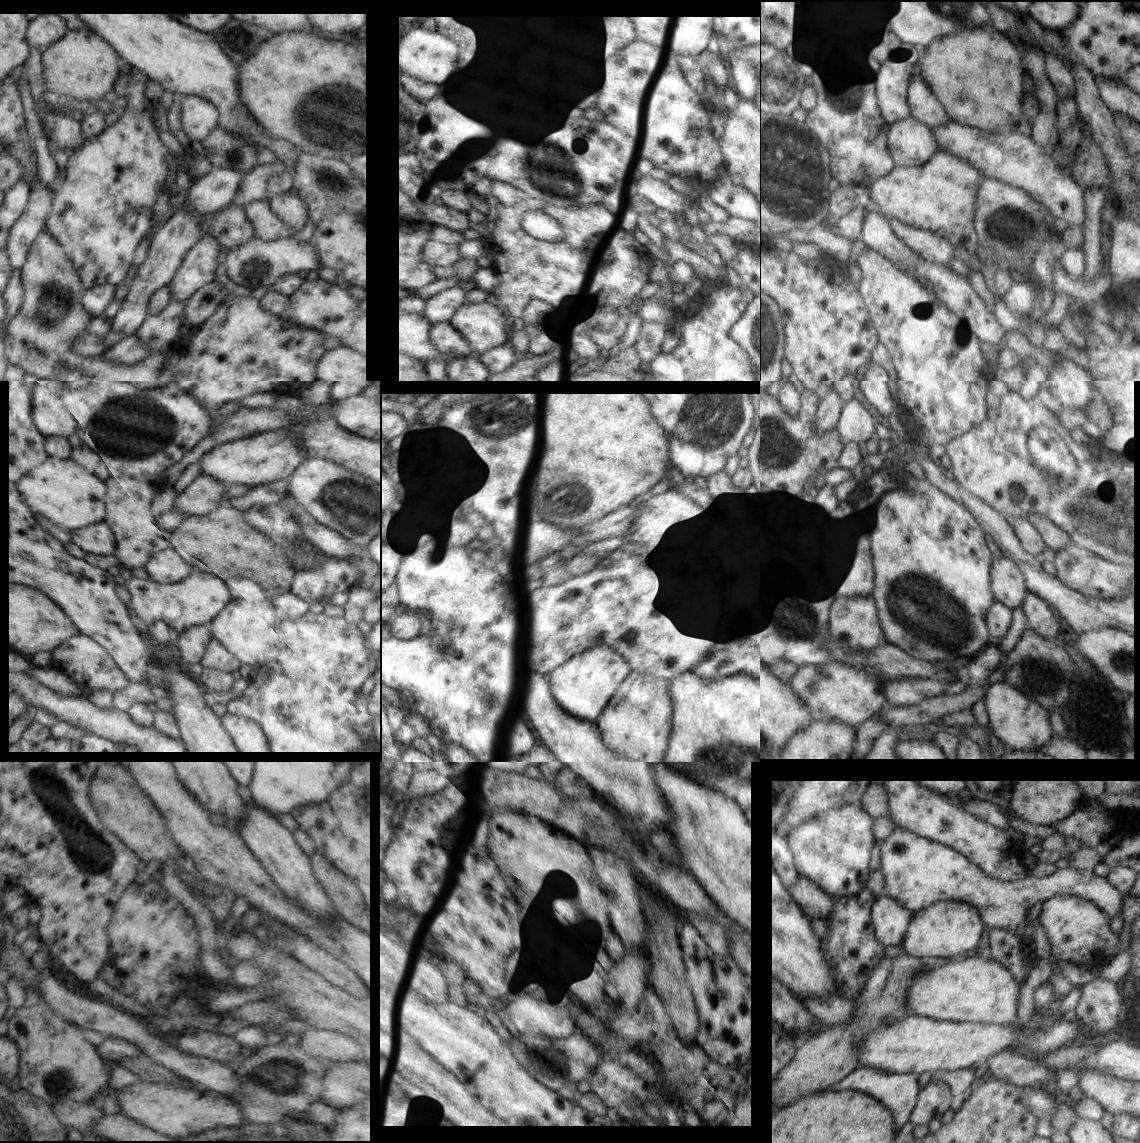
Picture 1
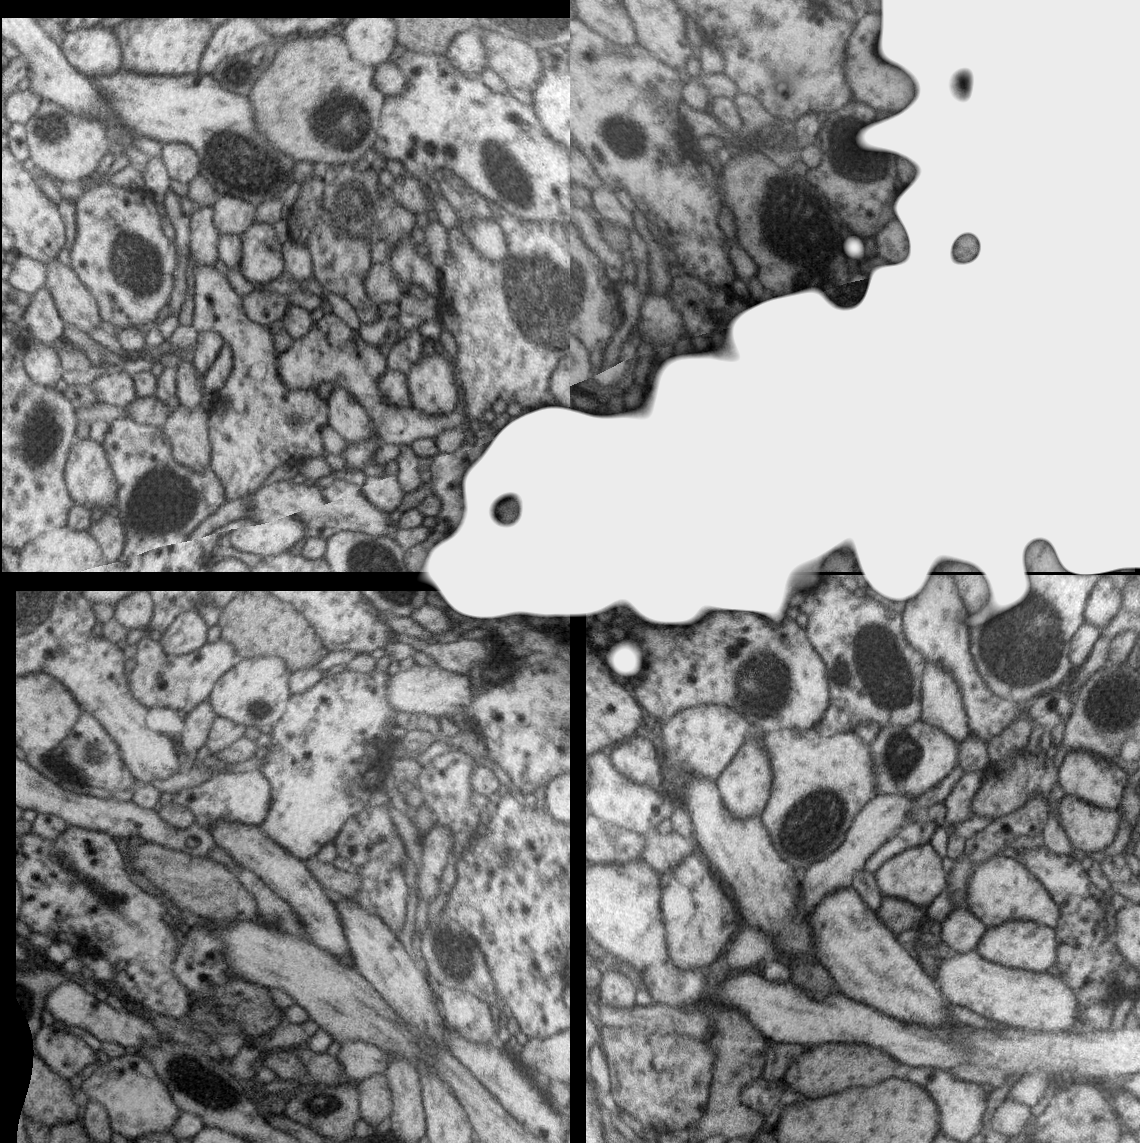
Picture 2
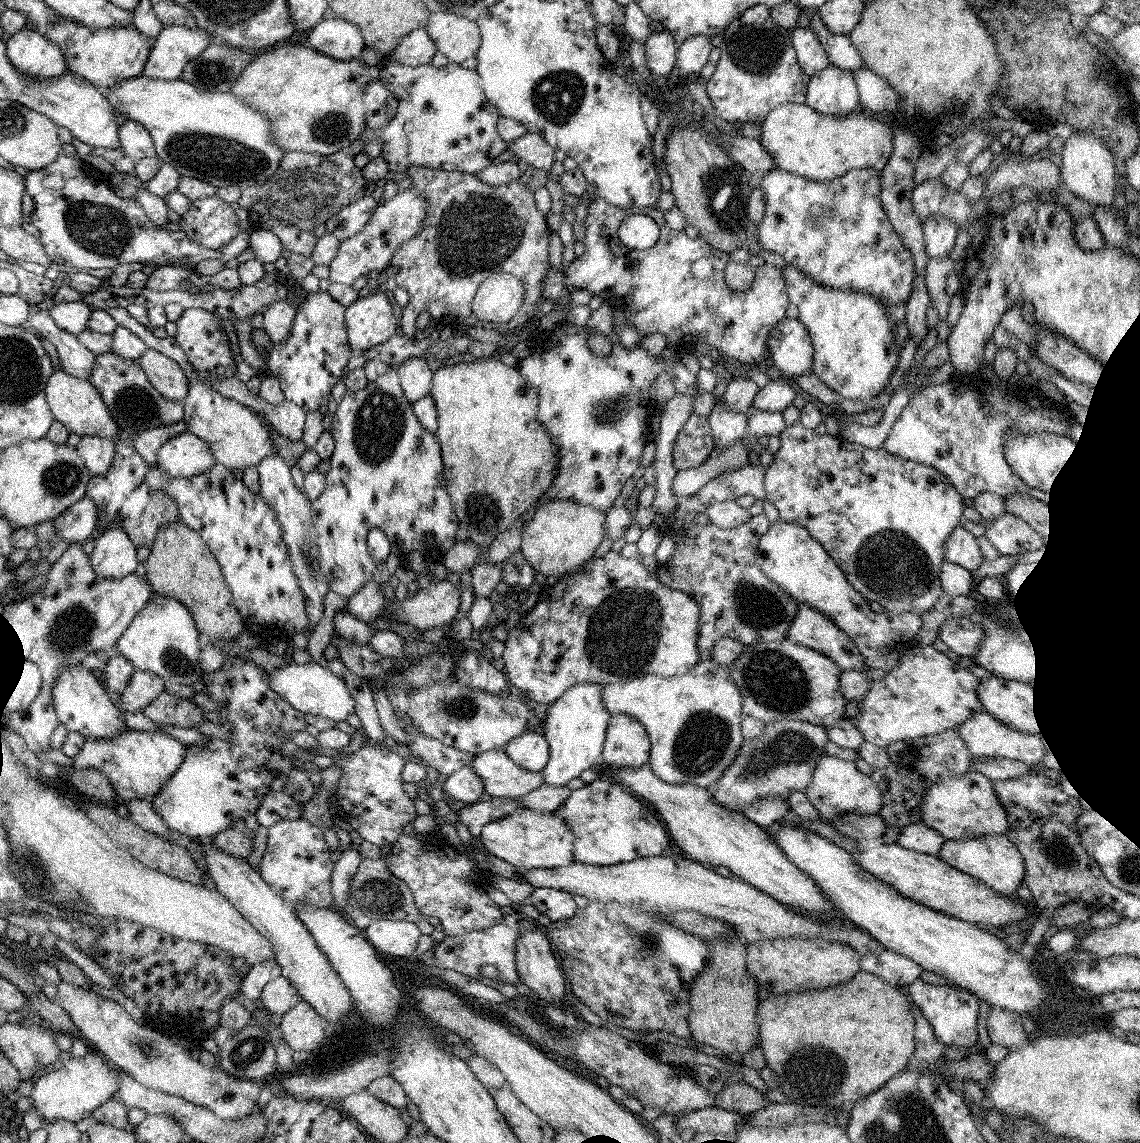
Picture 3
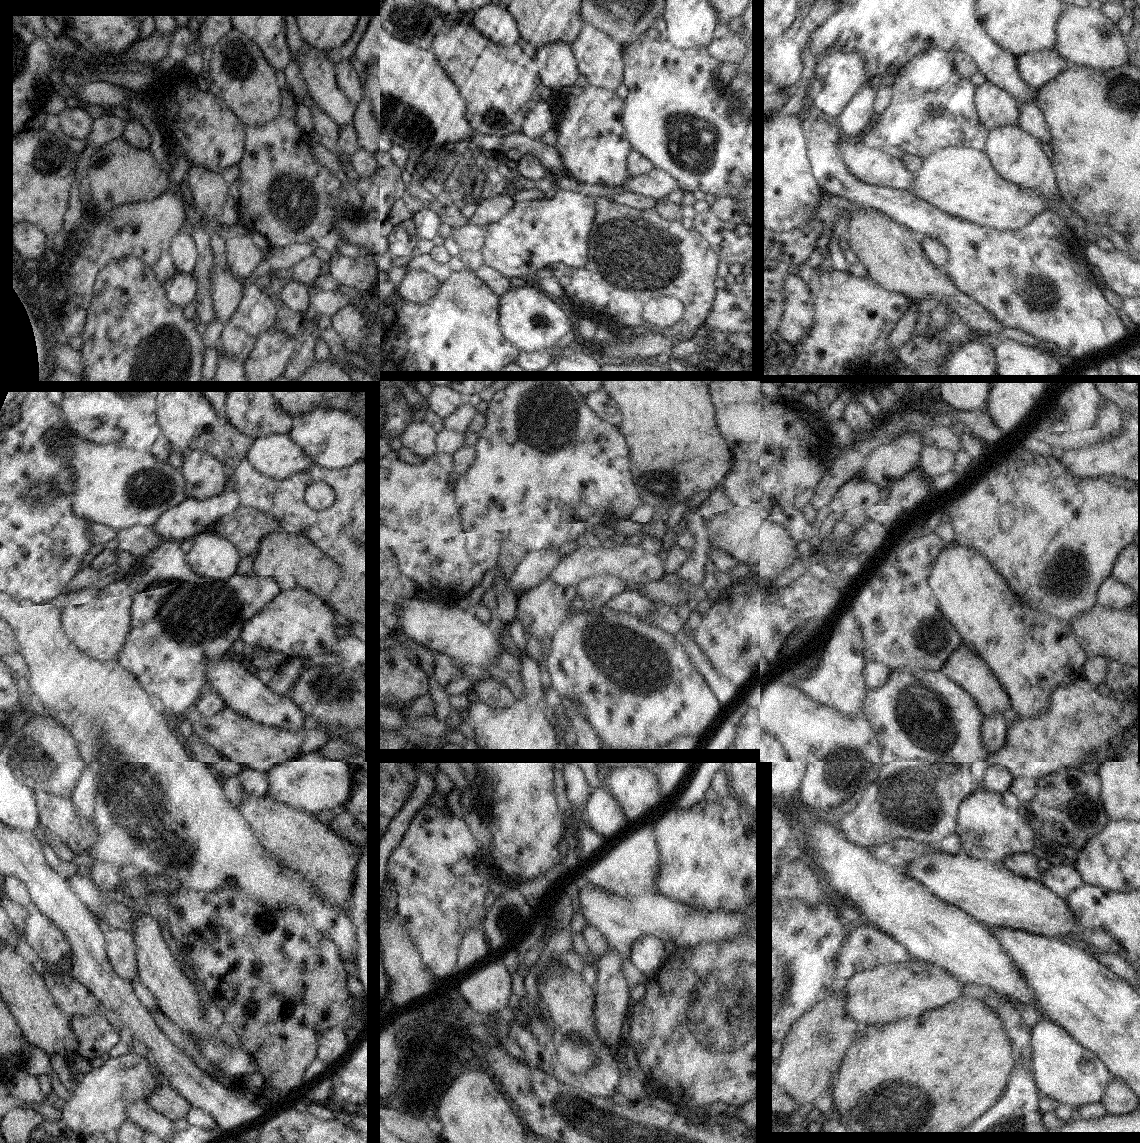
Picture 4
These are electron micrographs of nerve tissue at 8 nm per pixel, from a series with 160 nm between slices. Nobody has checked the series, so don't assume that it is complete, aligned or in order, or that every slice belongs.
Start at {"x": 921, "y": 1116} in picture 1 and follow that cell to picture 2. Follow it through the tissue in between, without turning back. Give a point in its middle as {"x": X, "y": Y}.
{"x": 1011, "y": 1118}

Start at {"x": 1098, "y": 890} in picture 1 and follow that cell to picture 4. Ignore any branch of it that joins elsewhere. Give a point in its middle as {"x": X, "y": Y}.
{"x": 1120, "y": 861}

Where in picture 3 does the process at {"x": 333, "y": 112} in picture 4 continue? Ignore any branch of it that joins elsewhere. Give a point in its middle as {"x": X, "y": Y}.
{"x": 70, "y": 102}

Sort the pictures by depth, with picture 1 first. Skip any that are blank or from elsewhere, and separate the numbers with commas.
1, 2, 3, 4

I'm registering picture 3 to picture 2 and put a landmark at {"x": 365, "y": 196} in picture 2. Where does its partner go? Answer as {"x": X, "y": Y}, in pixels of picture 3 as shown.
{"x": 331, "y": 184}

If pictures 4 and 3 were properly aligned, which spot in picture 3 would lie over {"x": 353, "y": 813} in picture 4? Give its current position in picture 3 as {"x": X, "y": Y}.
{"x": 220, "y": 826}

